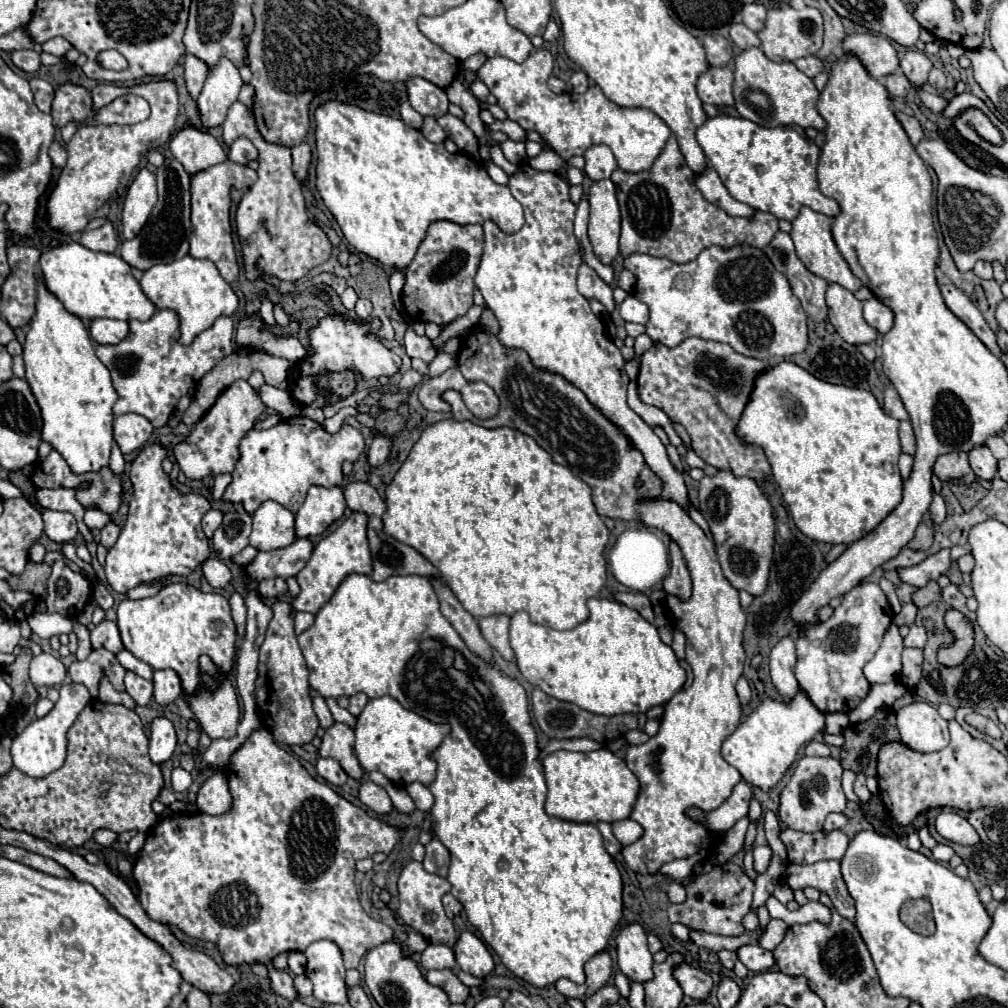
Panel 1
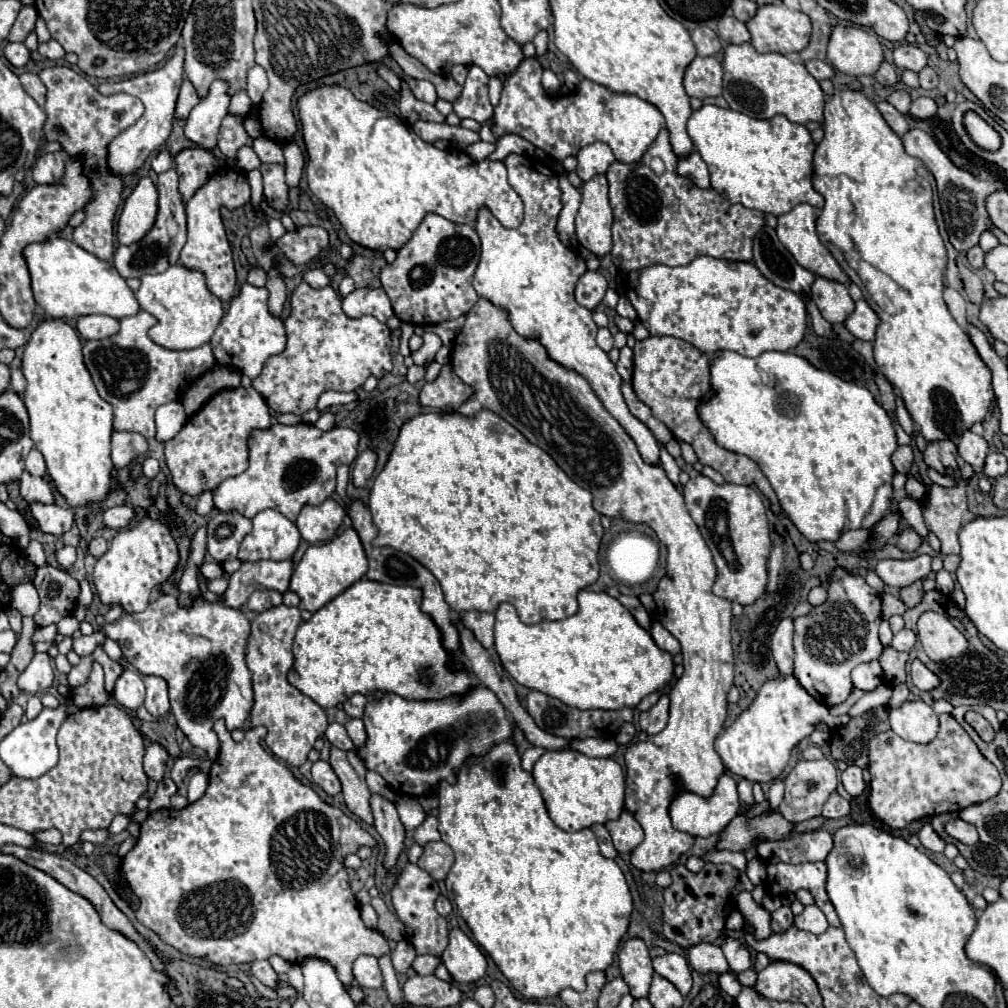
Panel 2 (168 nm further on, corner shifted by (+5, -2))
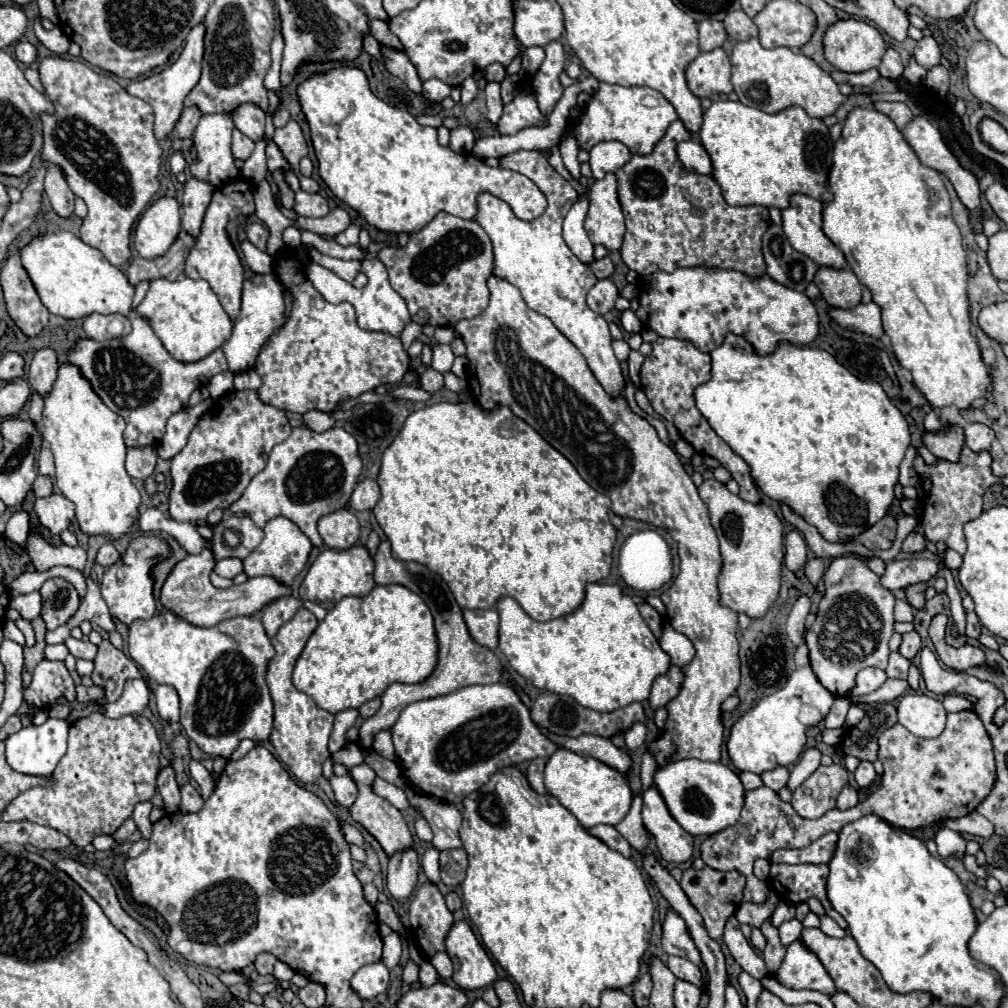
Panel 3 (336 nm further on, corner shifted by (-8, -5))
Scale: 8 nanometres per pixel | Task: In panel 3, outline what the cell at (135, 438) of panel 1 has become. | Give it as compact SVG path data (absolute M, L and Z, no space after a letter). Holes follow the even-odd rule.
M142 446L142 448L130 448L126 456L126 470L132 478L144 480L154 472L156 466L156 450L152 446Z

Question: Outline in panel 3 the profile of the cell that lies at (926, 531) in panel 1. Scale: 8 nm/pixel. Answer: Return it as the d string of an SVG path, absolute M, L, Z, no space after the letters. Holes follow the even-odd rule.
M910 532L902 544L902 552L922 552L926 548L926 538L920 532Z

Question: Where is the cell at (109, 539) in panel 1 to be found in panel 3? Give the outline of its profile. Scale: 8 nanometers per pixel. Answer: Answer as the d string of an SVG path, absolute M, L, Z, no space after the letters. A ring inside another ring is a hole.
M106 542L100 550L98 550L98 556L96 556L96 562L100 564L100 566L112 566L116 560L120 558L120 554L116 552L116 548L114 548L114 544L112 542Z

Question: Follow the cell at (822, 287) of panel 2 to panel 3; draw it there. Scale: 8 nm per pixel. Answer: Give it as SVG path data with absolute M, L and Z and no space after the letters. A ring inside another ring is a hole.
M820 266L814 284L820 288L822 298L834 308L852 308L860 304L862 284L848 266L840 270Z

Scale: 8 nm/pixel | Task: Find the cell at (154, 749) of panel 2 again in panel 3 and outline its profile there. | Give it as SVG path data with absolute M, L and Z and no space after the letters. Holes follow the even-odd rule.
M164 768L160 774L158 774L158 792L164 800L164 810L168 814L174 814L178 812L178 806L180 806L180 788L174 780L174 770L172 768Z

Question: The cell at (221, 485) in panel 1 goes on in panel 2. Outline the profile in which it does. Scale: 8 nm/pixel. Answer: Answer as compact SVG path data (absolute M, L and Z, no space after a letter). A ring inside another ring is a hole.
M205 491L205 493L199 497L199 503L197 503L195 511L197 511L199 515L207 515L211 509L213 509L213 491Z

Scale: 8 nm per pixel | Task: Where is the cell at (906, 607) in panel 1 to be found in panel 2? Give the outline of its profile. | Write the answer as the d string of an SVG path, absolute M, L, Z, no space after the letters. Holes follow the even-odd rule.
M883 593L881 595L881 601L883 601L883 617L889 619L893 615L903 615L907 611L905 603L899 599L899 597L893 597L893 595L887 595Z

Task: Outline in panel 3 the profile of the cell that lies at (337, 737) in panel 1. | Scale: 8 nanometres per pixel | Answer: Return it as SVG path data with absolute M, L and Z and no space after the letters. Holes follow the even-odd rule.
M360 764L360 766L352 768L350 772L352 772L352 776L354 776L354 780L356 780L356 786L358 786L358 798L356 798L354 806L350 808L350 816L352 816L358 824L362 824L362 826L378 840L378 844L384 848L384 852L386 852L388 856L412 848L414 838L412 838L412 832L410 832L410 828L408 828L408 824L406 824L402 812L400 812L398 808L394 808L388 800L378 798L378 796L372 792L372 780L376 778L374 770L372 770L368 764Z

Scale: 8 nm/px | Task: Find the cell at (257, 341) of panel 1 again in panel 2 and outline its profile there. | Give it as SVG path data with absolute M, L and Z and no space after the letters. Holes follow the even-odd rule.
M245 283L241 287L241 293L231 299L223 321L219 323L215 335L211 337L211 347L217 363L235 367L249 379L255 379L261 373L269 357L281 355L285 351L285 345L287 345L287 333L283 321L267 311L267 289L251 287L249 283Z

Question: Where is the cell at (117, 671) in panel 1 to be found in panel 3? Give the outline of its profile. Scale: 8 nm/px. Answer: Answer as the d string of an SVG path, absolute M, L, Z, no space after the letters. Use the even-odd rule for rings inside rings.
M102 640L102 644L98 646L98 654L94 658L92 680L96 686L104 690L108 702L116 702L116 698L120 698L126 680L140 676L142 674L136 668L136 664L128 656L124 656L122 650L114 648L110 640Z

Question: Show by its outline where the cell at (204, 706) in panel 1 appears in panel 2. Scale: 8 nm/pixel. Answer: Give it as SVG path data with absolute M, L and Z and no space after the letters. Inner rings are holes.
M215 721L213 729L219 735L221 751L219 751L217 761L211 767L207 793L199 801L187 805L181 811L175 811L175 809L153 811L141 823L141 835L139 835L135 847L123 857L121 873L125 875L129 887L133 889L133 893L141 901L139 903L139 909L137 909L137 921L141 921L145 927L153 929L167 945L171 945L171 947L175 947L175 949L191 955L191 957L205 957L211 963L221 965L221 967L241 965L241 963L253 963L253 961L259 961L259 959L269 959L271 955L279 955L279 957L287 959L289 963L301 963L307 957L327 959L335 967L337 977L341 979L341 983L347 987L349 997L355 1003L361 1003L363 1001L361 987L359 985L351 985L353 983L353 963L355 963L355 959L359 955L375 955L375 957L389 955L389 943L387 943L387 939L377 929L371 929L371 927L367 927L361 921L359 903L357 903L357 899L351 893L349 877L345 873L343 861L345 861L345 857L349 853L357 853L359 847L377 847L377 841L355 819L351 819L349 815L345 815L341 809L325 803L309 785L303 785L299 779L295 779L295 775L289 771L289 767L283 761L275 759L261 745L261 739L265 737L265 729L263 727L251 727L245 733L245 739L241 743L235 743L233 741L233 737L227 731L227 727L225 727L223 721Z

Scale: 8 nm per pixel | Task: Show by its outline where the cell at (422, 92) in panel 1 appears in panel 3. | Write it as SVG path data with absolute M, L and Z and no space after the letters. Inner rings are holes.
M426 80L422 84L422 96L430 102L442 102L446 96L450 96L450 86L440 80Z

